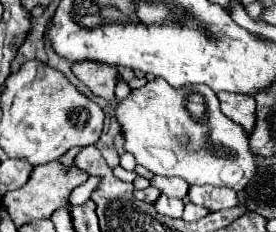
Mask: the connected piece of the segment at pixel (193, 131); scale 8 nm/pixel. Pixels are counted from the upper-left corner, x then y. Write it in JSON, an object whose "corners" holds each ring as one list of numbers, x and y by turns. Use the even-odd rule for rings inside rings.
{"corners":[[154,78,146,82,142,88,132,90,128,98,116,104,114,108,116,120,122,128,124,136,124,150,130,152,136,160,136,164,148,168,152,174,160,176,180,176,188,184,212,184,212,186,226,186,232,190,242,190,248,180,252,180,252,172,256,172,256,158,252,156,248,148,248,136,244,136,244,130,232,120,228,120,218,106,218,98,208,86,182,86,172,88,166,80],[190,94,200,94,206,104,206,118,192,118,186,104],[216,170,224,170,224,176,216,176]]}

